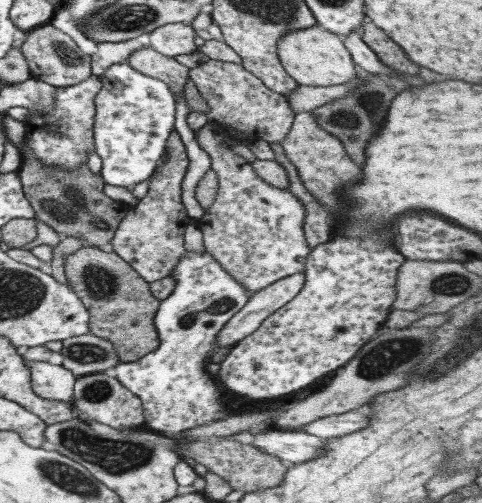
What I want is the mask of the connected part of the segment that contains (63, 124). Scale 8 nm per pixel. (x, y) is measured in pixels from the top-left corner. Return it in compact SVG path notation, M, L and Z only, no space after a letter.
M91 75L79 84L56 87L52 111L31 109L32 116L24 120L24 140L30 151L48 166L60 166L64 170L76 170L88 161L88 152L95 151L94 124L96 108L94 100L101 90L102 82L97 75Z

